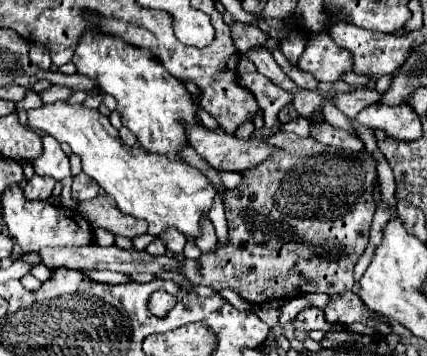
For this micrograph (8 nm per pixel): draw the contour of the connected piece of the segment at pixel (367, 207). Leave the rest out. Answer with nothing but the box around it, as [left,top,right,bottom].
[39,132,377,304]

